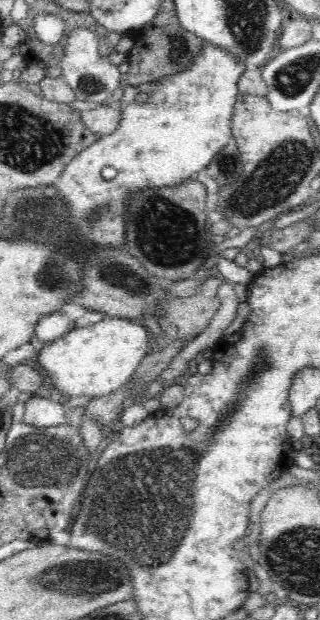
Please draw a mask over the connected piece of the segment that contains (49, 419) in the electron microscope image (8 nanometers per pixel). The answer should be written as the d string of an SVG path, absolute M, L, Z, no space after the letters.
M32 395L26 402L24 423L38 428L46 428L63 424L66 408L61 399L54 397L43 399Z

